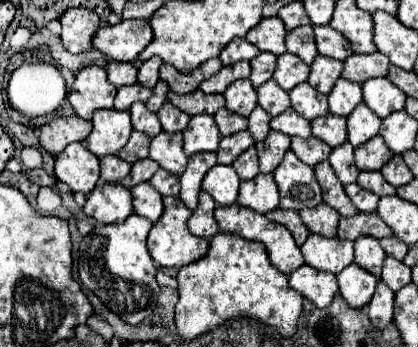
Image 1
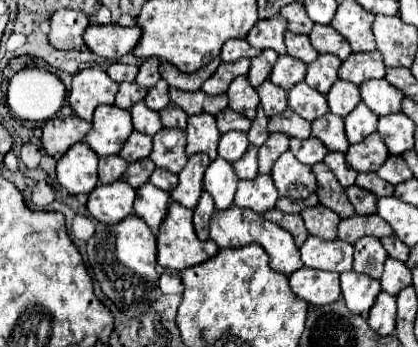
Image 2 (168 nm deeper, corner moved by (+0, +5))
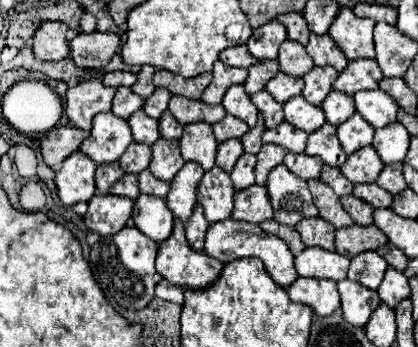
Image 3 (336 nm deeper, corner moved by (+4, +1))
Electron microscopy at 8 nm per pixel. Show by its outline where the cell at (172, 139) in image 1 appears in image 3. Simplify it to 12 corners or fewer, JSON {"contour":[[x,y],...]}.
{"contour":[[176,139],[152,145],[148,169],[156,179],[172,181],[186,161]]}

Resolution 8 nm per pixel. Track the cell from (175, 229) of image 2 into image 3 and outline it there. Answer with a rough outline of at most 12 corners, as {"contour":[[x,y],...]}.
{"contour":[[184,225],[160,243],[156,271],[170,285],[208,289],[222,267],[192,251]]}

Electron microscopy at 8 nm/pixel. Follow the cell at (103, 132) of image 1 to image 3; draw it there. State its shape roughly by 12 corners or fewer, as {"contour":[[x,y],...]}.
{"contour":[[112,111],[94,119],[80,151],[114,163],[132,143],[126,119]]}

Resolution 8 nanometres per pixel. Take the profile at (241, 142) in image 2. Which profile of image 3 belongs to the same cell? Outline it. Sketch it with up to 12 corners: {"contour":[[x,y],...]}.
{"contour":[[240,139],[218,145],[216,165],[230,173],[244,153]]}

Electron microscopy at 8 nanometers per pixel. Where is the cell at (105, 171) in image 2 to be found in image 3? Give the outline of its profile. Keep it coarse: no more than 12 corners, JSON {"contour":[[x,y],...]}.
{"contour":[[104,163],[96,169],[96,191],[108,193],[122,179],[120,163]]}

